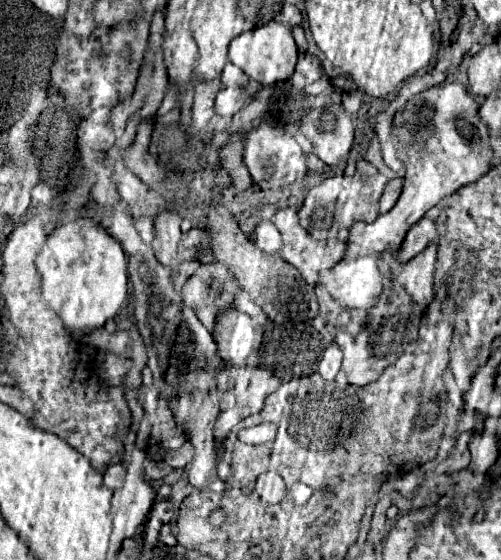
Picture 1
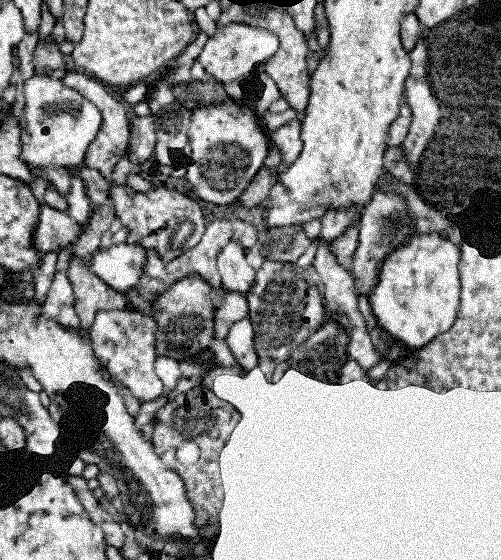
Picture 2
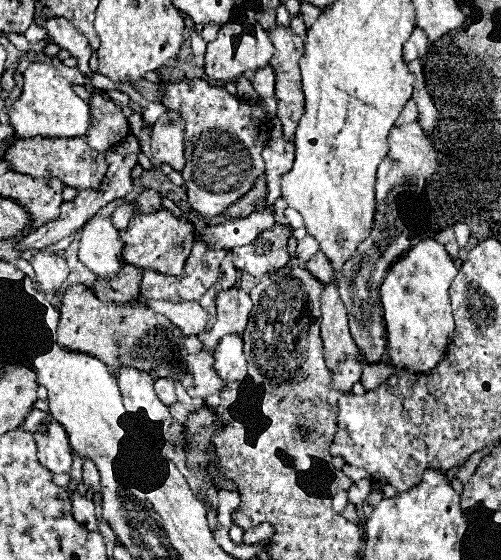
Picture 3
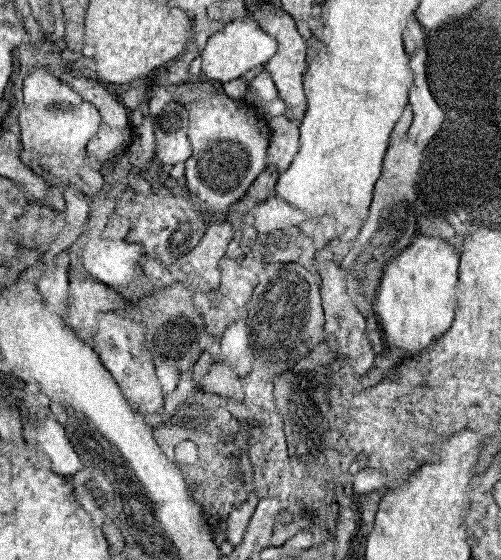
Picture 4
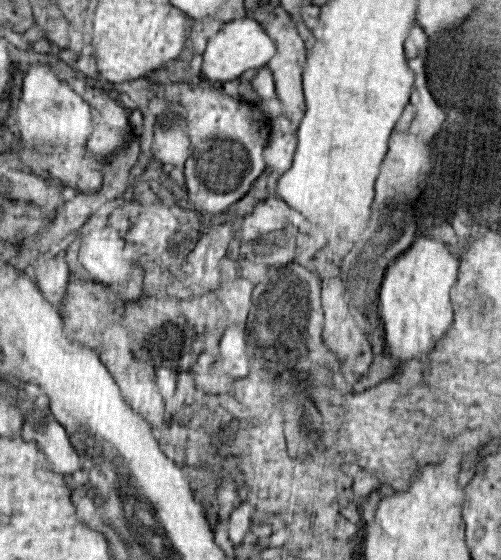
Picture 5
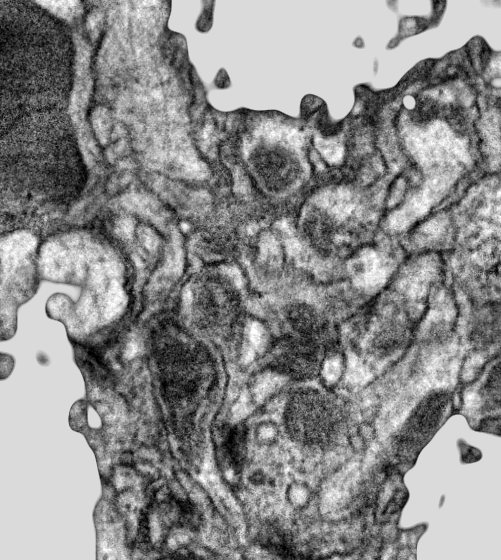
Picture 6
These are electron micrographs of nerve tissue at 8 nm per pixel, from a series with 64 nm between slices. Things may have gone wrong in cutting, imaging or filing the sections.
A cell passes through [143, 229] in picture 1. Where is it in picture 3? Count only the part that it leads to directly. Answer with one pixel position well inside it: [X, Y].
[318, 268]

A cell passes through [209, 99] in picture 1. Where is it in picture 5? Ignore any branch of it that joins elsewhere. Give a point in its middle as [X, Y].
[279, 150]

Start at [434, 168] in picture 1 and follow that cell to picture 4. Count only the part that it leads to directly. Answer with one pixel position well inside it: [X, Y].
[54, 121]

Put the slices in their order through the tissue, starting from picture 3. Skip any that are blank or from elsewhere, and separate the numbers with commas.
3, 5, 4, 2, 6, 1

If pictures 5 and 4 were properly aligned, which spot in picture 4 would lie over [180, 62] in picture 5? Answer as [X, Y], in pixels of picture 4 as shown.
[180, 62]

